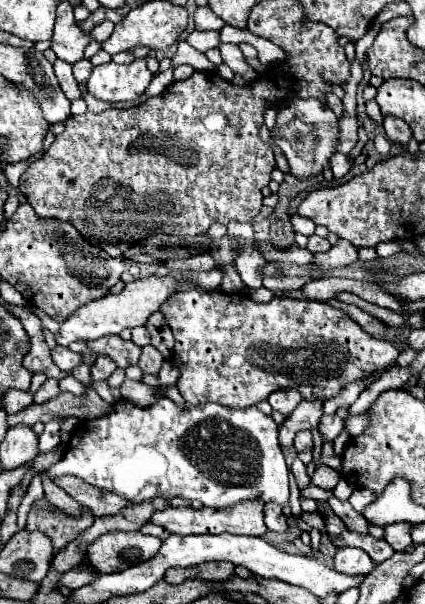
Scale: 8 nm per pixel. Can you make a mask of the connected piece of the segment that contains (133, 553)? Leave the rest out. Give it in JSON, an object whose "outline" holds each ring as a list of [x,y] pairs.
{"outline":[[[106,532],[88,546],[86,558],[100,574],[112,574],[126,570],[126,566],[134,566],[136,562],[152,558],[158,552],[158,546],[162,546],[162,540],[154,536],[144,536],[142,532]]]}

